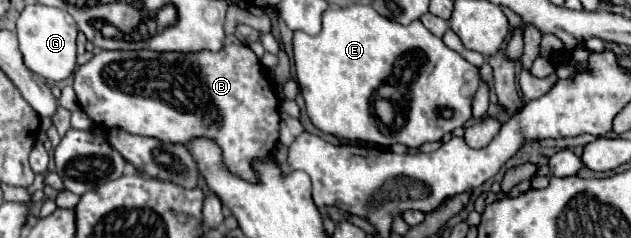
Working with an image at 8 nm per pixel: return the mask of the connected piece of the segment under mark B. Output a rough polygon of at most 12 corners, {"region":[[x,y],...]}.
{"region":[[244,45],[100,51],[74,71],[102,129],[212,135],[256,181],[280,115]]}

